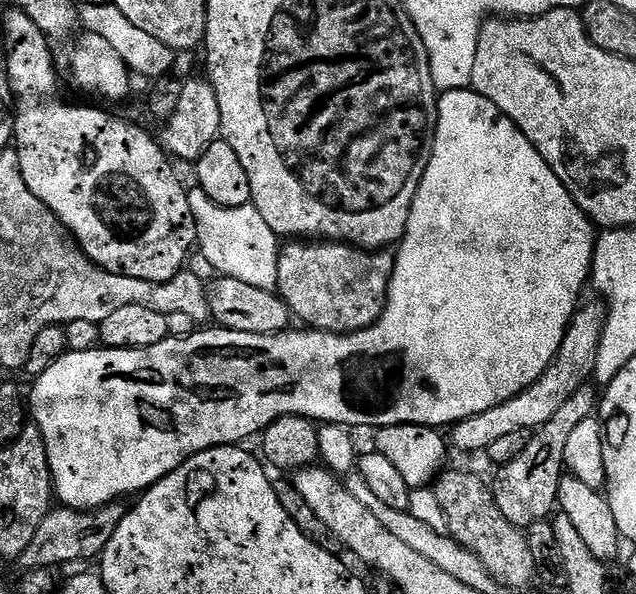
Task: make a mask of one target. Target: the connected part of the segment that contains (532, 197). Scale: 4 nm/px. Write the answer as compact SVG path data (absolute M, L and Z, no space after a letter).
M465 89L443 92L436 104L436 137L432 156L428 168L424 170L416 200L412 202L408 228L398 244L400 252L397 250L394 255L396 264L388 286L388 303L382 317L378 317L374 325L349 335L335 335L329 331L311 329L289 329L279 331L277 335L263 335L238 333L212 325L207 329L197 329L185 339L169 337L158 345L142 349L99 346L92 351L69 351L61 359L54 361L54 365L50 365L46 373L38 376L38 381L33 382L36 384L32 387L32 399L30 395L31 422L39 426L40 436L48 445L48 460L50 469L54 472L55 498L64 505L103 505L113 502L114 497L124 497L120 495L135 496L136 487L151 487L155 480L166 477L169 471L183 463L187 456L197 455L199 451L209 447L233 446L234 441L244 441L240 439L246 438L248 431L263 432L267 424L278 421L282 415L320 415L321 424L423 423L444 429L444 426L447 428L464 419L486 413L488 409L502 405L507 399L512 399L530 385L534 385L556 359L564 335L572 325L572 316L581 306L580 294L583 293L584 286L589 286L597 238L592 220L574 201L574 197L568 192L568 184L556 176L550 165L546 165L542 153L534 149L534 145L518 129L518 125L510 121L510 117L501 115L498 108L486 101L486 97L482 97L477 91Z

